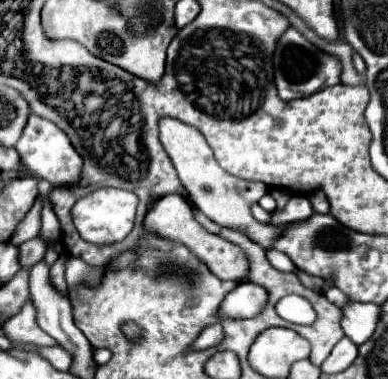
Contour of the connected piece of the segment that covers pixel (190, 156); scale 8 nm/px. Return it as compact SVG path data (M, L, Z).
M163 119L159 123L159 127L161 127L161 143L163 143L167 155L171 157L183 187L189 191L189 197L191 197L193 205L199 211L203 211L211 221L215 221L215 223L219 223L223 227L233 227L233 229L245 231L245 235L249 235L255 243L269 249L273 245L273 239L277 239L273 235L271 225L261 225L251 215L251 207L263 195L269 193L269 187L265 183L245 181L245 179L239 179L235 175L225 173L219 167L219 163L215 161L213 151L207 145L205 137L195 127L189 127L185 123L181 123L181 121L175 121L175 119Z

